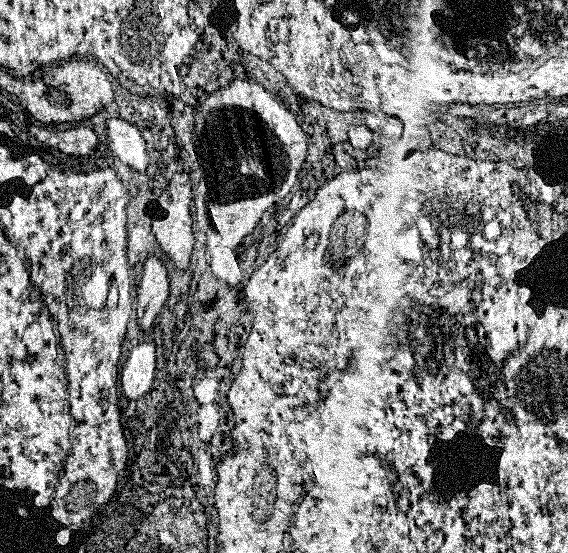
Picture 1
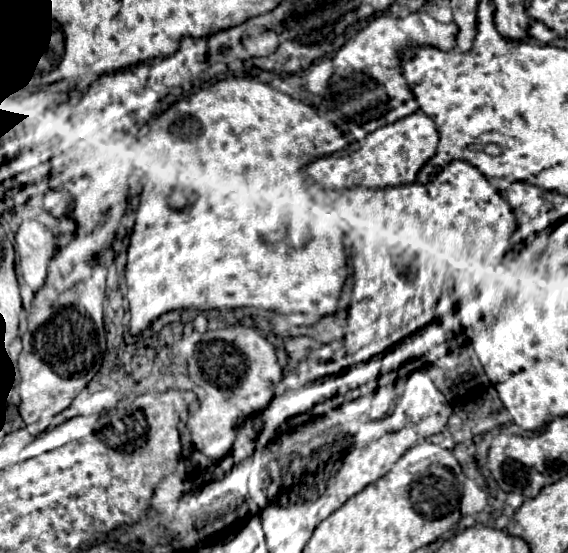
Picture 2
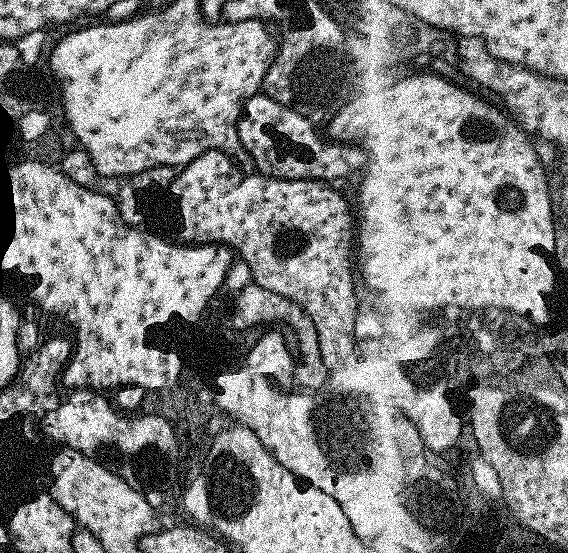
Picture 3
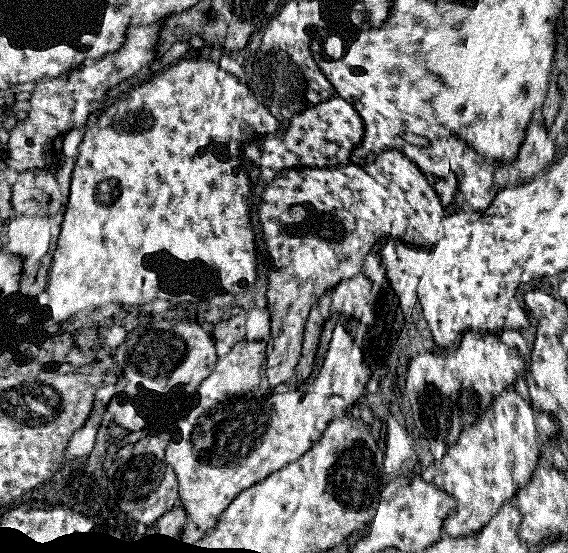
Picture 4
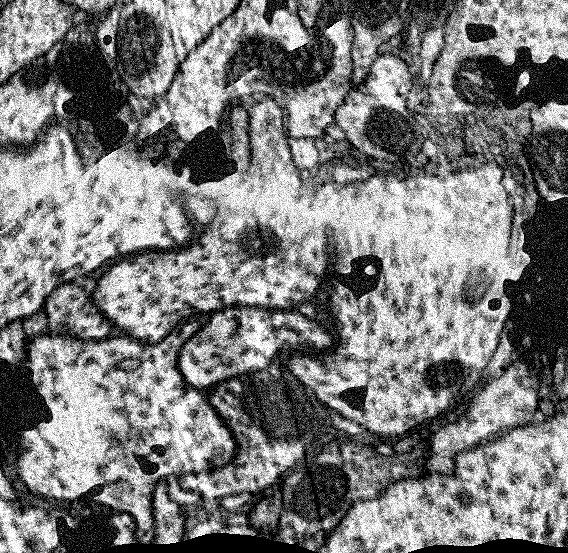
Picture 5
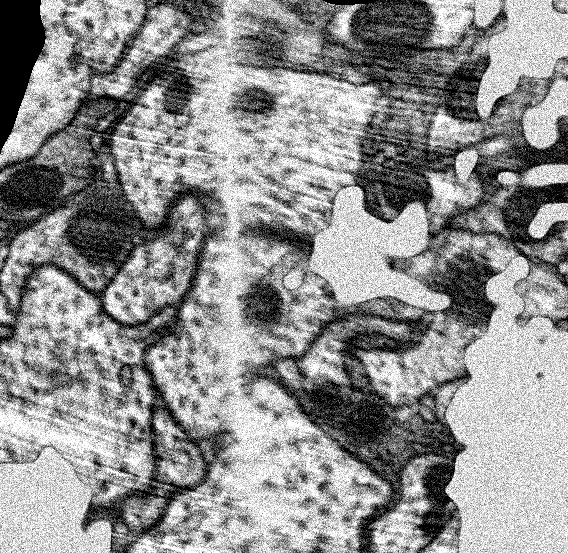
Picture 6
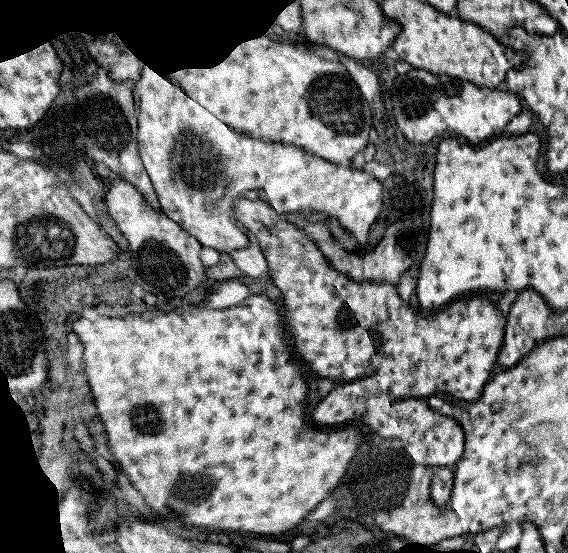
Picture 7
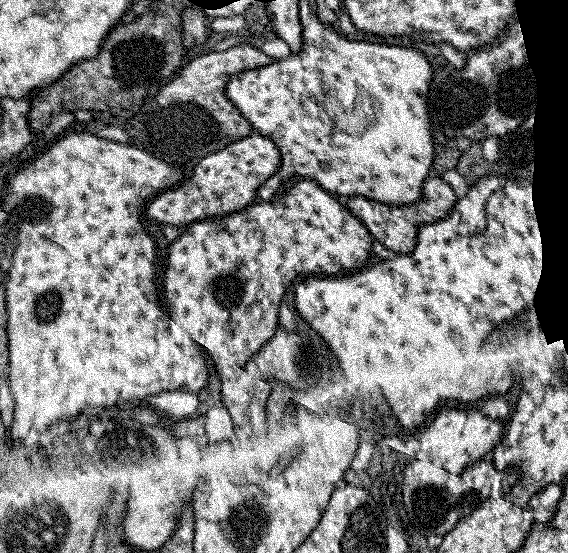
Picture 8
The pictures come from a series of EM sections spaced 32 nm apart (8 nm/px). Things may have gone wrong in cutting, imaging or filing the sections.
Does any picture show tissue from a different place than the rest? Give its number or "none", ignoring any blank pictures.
1

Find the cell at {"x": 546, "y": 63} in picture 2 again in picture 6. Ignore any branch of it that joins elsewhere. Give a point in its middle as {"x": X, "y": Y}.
{"x": 59, "y": 417}

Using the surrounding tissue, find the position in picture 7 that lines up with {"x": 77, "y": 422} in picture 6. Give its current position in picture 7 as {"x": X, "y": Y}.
{"x": 554, "y": 424}

